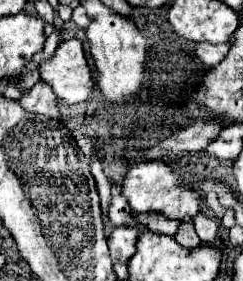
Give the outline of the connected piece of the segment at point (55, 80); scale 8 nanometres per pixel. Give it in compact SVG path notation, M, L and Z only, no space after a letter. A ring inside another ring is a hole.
M68 39L68 41L62 41L58 45L58 49L54 51L54 57L48 59L48 61L42 61L40 63L40 77L44 83L48 83L54 91L54 95L60 99L60 101L66 101L66 103L82 103L86 101L90 95L92 95L92 89L94 89L94 79L90 75L90 69L88 69L88 63L86 63L86 57L84 57L84 51L82 51L82 43L80 39Z

